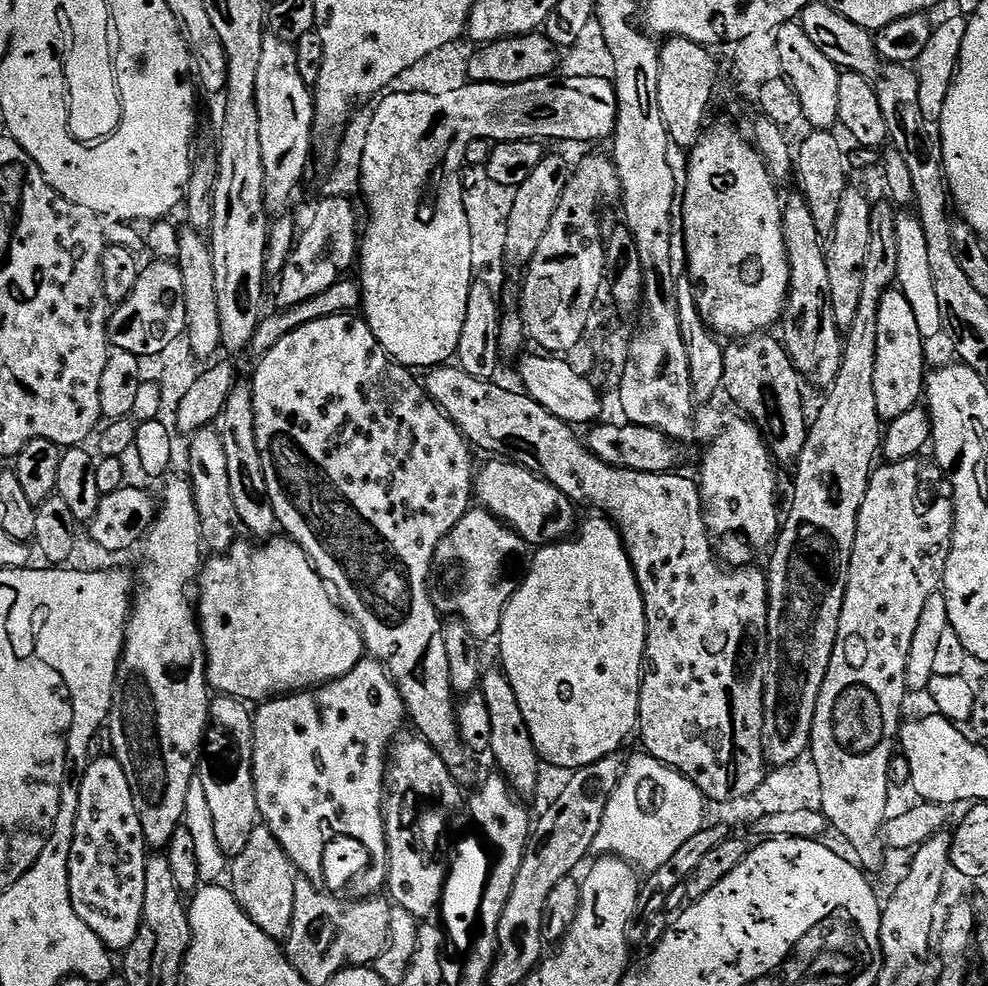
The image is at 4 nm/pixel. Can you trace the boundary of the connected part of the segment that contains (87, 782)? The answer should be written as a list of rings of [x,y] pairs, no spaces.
[[[107,755],[96,756],[89,763],[80,783],[68,881],[78,918],[98,934],[109,950],[123,950],[130,946],[144,924],[146,862],[150,852],[144,842],[130,782],[126,782],[126,770],[122,770],[115,755]]]

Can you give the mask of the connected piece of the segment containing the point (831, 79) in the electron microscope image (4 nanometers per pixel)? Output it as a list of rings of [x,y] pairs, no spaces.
[[[789,22],[781,24],[775,29],[774,49],[776,62],[780,64],[780,71],[785,80],[791,84],[801,100],[801,114],[805,121],[812,123],[816,130],[832,130],[838,124],[838,78],[840,72],[835,64],[806,38],[806,30],[800,28],[799,23]]]

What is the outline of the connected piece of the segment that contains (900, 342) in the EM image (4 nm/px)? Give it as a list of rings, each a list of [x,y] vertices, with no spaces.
[[[888,290],[878,306],[877,357],[873,378],[875,405],[881,421],[894,420],[921,403],[926,388],[924,342],[914,310],[910,310],[910,302],[906,302],[899,290]]]

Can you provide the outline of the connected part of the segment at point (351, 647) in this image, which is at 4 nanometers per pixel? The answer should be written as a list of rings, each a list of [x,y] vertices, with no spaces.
[[[268,538],[263,542],[241,539],[239,542],[233,544],[227,552],[208,558],[212,560],[205,559],[203,561],[198,577],[198,589],[200,588],[198,623],[200,626],[200,636],[204,639],[208,686],[213,693],[236,697],[243,702],[251,702],[250,700],[263,702],[278,696],[287,696],[294,692],[311,690],[319,685],[327,684],[329,680],[336,680],[350,670],[354,670],[354,666],[358,666],[360,661],[365,659],[366,649],[364,639],[360,636],[360,630],[356,626],[356,621],[334,599],[329,585],[325,584],[316,567],[312,564],[312,559],[293,540],[287,538],[276,539]]]

